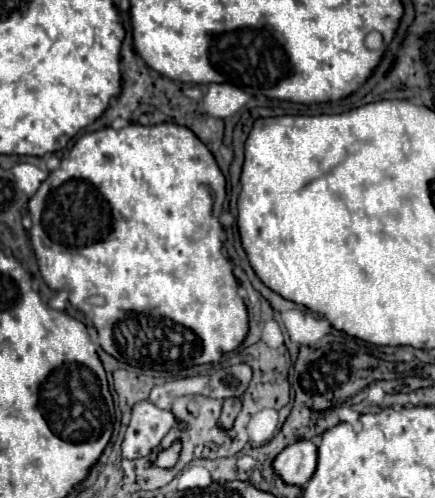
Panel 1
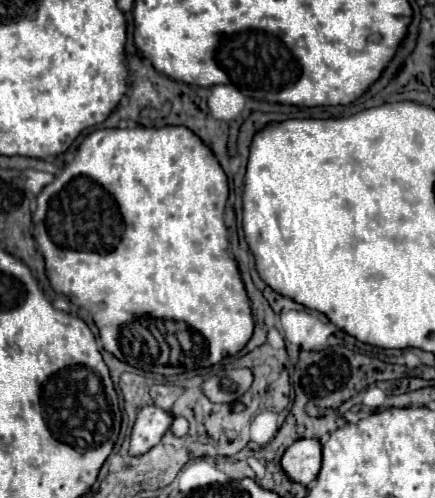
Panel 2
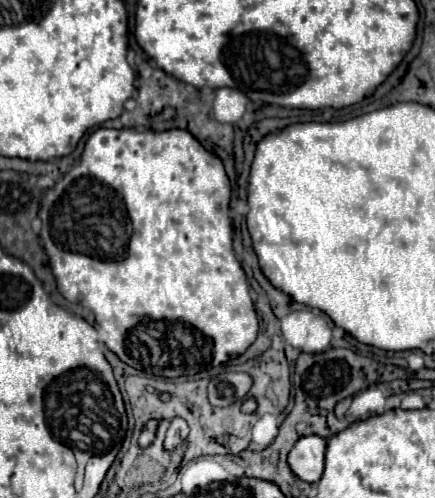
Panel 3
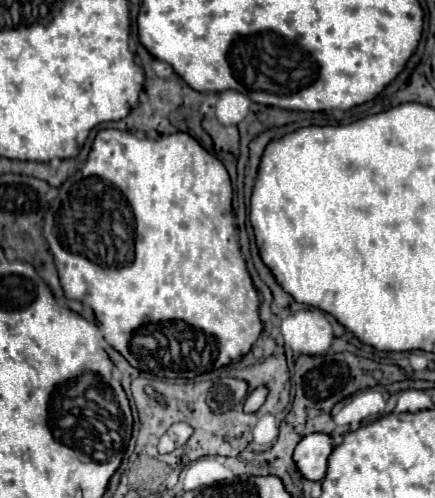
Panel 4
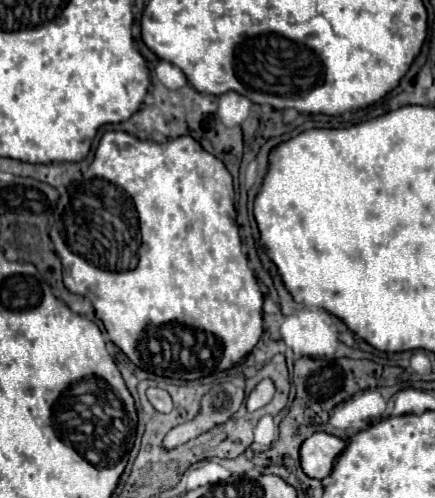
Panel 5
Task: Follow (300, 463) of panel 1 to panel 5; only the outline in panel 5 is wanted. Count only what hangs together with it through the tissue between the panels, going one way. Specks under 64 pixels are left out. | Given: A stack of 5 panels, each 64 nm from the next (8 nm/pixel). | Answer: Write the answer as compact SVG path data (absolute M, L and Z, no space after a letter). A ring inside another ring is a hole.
M314 432L300 448L302 468L310 478L324 480L332 474L338 456L346 450L346 440L326 432Z

